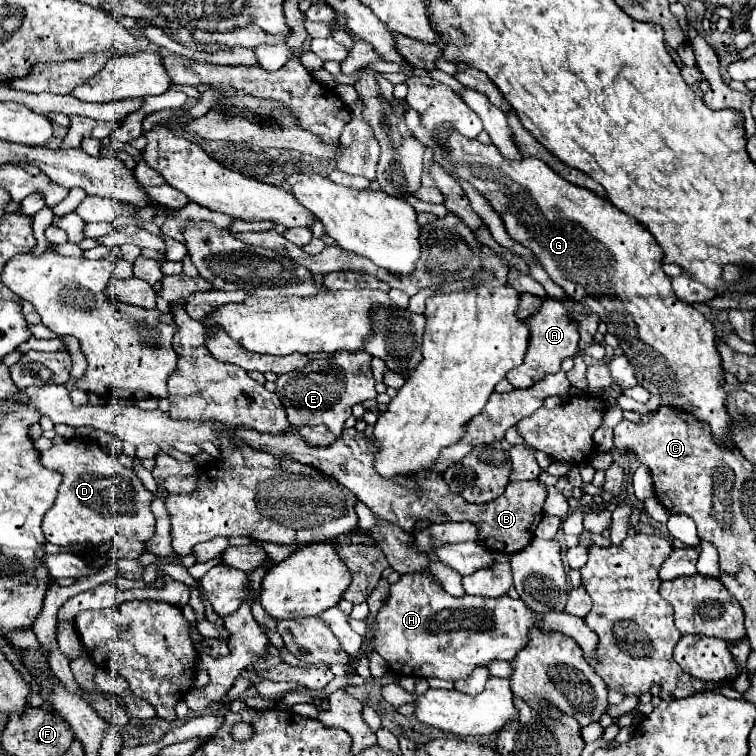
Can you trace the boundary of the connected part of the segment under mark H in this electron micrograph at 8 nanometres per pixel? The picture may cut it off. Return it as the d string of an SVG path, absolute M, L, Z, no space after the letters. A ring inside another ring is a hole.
M405 574L399 582L391 584L391 594L377 614L377 624L375 652L385 658L397 676L421 674L423 678L443 678L449 682L467 678L477 666L485 666L491 660L511 662L529 640L527 630L533 624L575 638L585 656L593 656L597 648L597 634L589 632L585 618L567 612L537 614L529 610L523 600L509 596L483 598L465 594L463 598L455 598L429 574Z

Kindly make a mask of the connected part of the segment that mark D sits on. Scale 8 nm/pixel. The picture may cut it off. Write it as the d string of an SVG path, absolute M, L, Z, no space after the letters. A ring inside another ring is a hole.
M71 438L53 444L49 450L39 454L39 462L41 466L63 474L63 484L59 486L57 500L43 520L45 538L51 544L79 544L83 556L95 556L103 546L111 544L117 534L139 542L153 538L157 522L151 512L153 496L145 490L131 468L125 468L97 442L89 438Z

